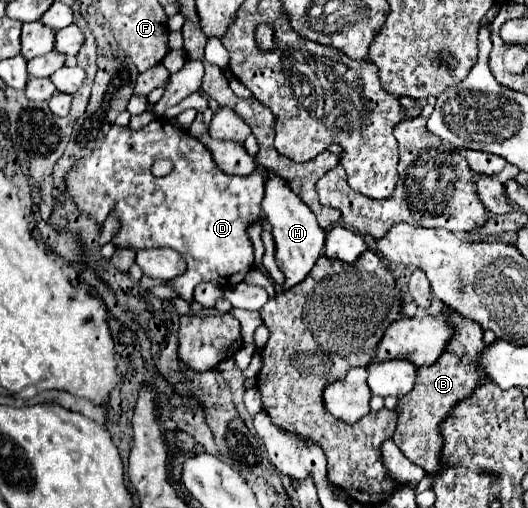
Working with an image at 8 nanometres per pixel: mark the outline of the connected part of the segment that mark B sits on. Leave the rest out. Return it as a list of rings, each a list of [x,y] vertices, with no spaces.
[[[444,306],[444,308],[448,318],[452,320],[452,338],[448,340],[442,356],[434,364],[418,367],[416,384],[412,392],[408,392],[398,402],[398,410],[400,410],[398,426],[392,436],[396,446],[402,450],[402,454],[408,460],[412,460],[416,466],[424,468],[428,474],[440,468],[438,458],[440,458],[442,438],[440,438],[438,424],[446,418],[448,410],[456,402],[460,402],[460,398],[466,398],[468,394],[472,394],[476,386],[486,382],[486,378],[480,378],[480,372],[476,370],[476,358],[478,358],[480,346],[484,346],[482,326],[472,318],[458,314],[450,306]]]

